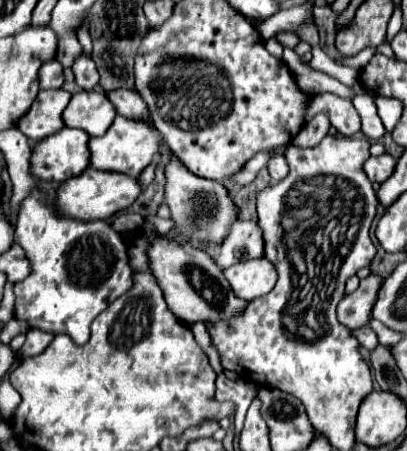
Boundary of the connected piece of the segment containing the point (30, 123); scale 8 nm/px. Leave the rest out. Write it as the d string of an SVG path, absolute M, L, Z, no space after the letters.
M63 88L39 90L31 110L17 122L17 128L33 142L47 138L49 134L65 128L63 110L67 108L71 94Z

